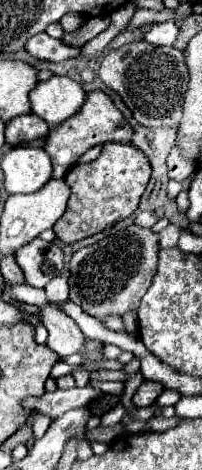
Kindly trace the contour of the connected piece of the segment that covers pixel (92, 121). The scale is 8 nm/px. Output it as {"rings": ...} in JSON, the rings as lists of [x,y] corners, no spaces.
{"rings":[[[95,90],[85,96],[81,112],[77,112],[75,118],[69,118],[69,122],[63,122],[61,126],[55,126],[49,130],[49,134],[45,136],[43,148],[51,158],[53,178],[63,178],[69,172],[69,168],[79,160],[79,156],[85,154],[91,146],[105,144],[105,142],[129,142],[131,136],[133,132],[129,124],[125,122],[123,114],[113,106],[111,98],[101,90]]]}

